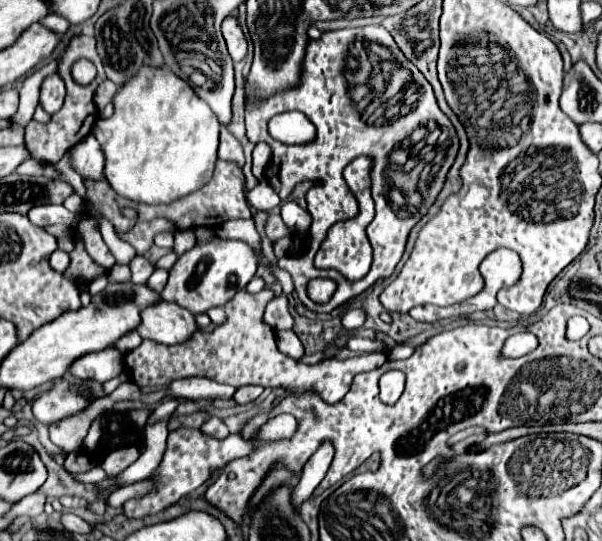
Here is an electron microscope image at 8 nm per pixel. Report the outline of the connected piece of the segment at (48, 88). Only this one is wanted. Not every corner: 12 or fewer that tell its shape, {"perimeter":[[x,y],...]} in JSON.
{"perimeter":[[52,74],[40,86],[38,104],[56,114],[66,96],[64,82]]}

